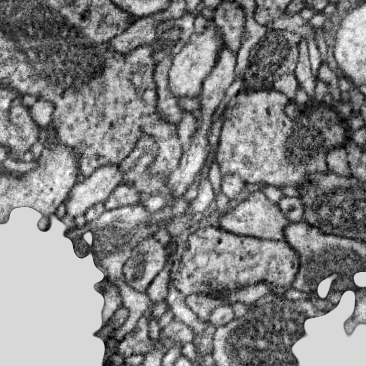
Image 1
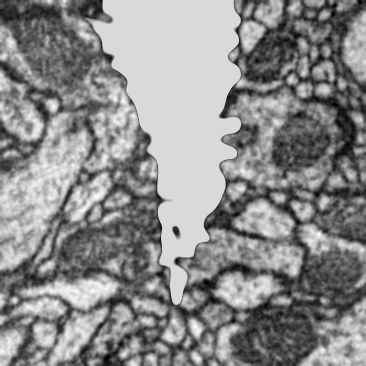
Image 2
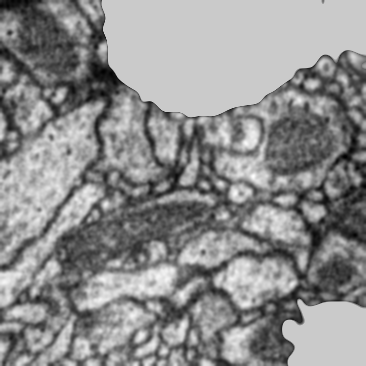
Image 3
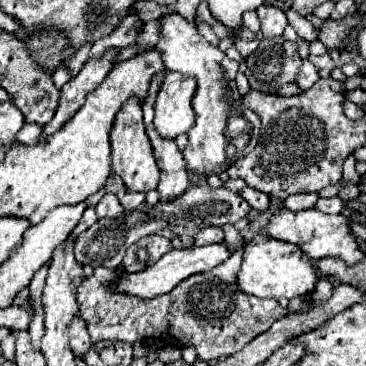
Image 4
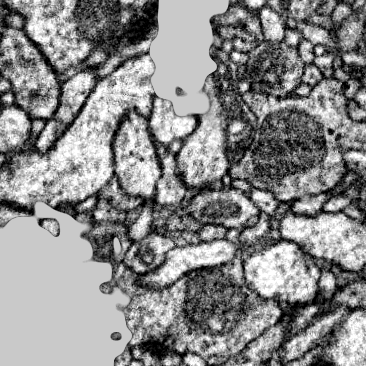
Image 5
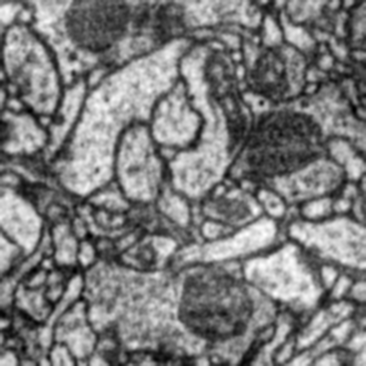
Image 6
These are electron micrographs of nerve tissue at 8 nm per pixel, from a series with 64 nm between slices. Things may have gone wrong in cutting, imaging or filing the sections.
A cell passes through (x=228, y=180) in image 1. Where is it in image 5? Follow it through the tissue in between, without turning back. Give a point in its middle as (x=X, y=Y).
(x=268, y=203)

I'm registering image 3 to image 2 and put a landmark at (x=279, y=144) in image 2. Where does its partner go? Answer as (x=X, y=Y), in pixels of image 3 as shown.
(x=279, y=144)

